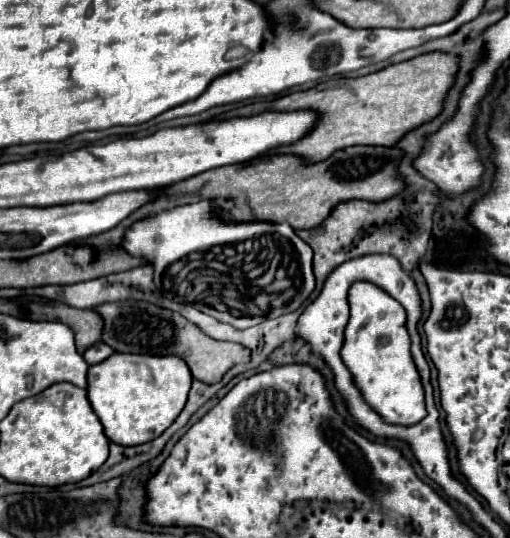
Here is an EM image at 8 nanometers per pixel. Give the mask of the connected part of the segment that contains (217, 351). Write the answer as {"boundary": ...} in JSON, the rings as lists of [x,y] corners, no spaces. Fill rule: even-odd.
{"boundary":[[[119,300],[119,302],[99,304],[93,310],[99,312],[105,322],[103,342],[109,344],[115,352],[137,352],[137,354],[153,354],[153,356],[177,354],[187,362],[193,378],[207,384],[219,382],[231,366],[249,362],[251,356],[249,348],[237,342],[221,342],[209,338],[205,332],[201,332],[193,322],[189,322],[181,314],[159,308],[151,302]]]}

